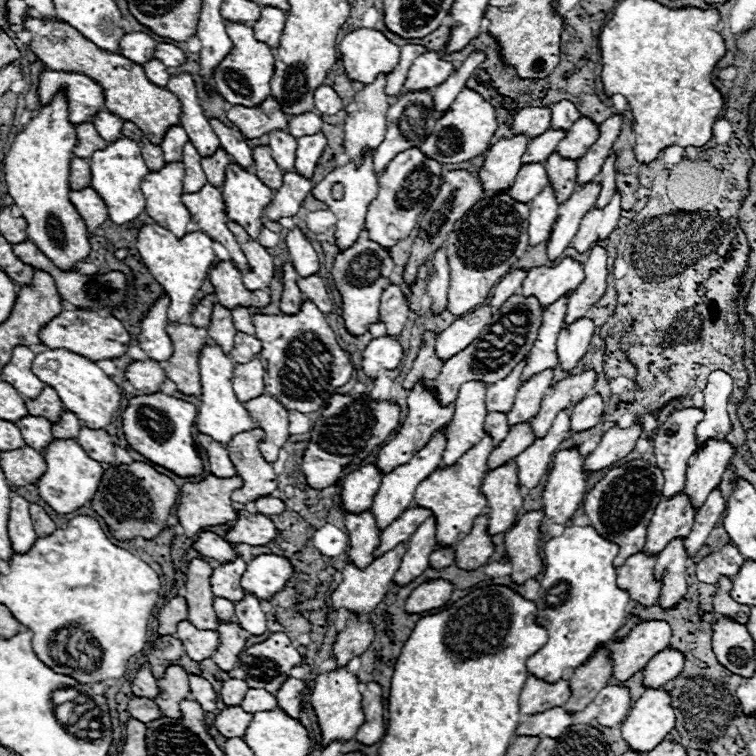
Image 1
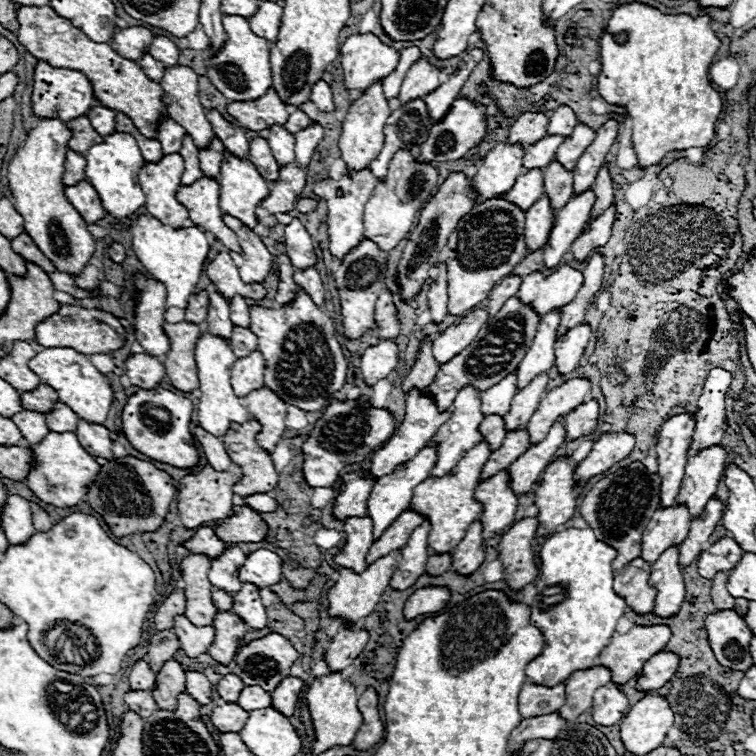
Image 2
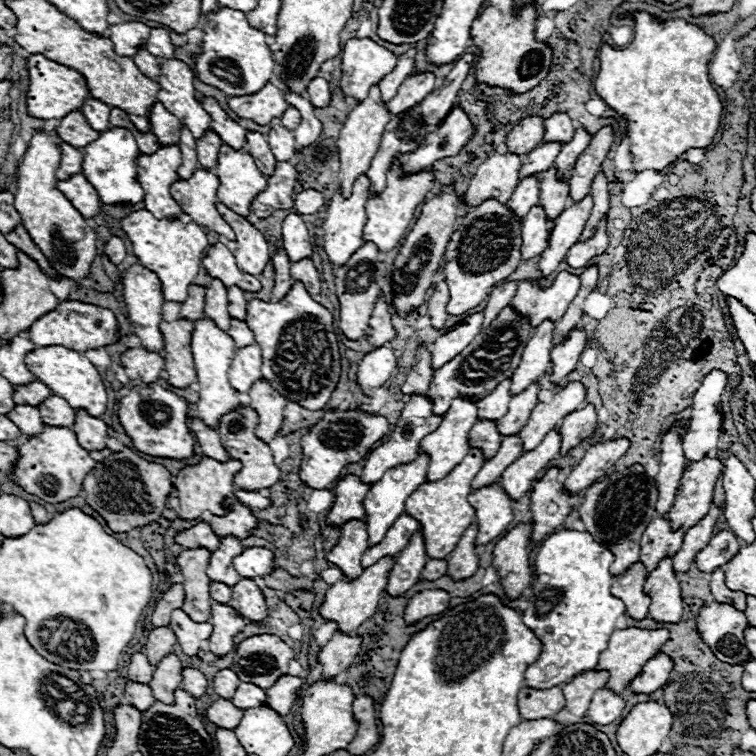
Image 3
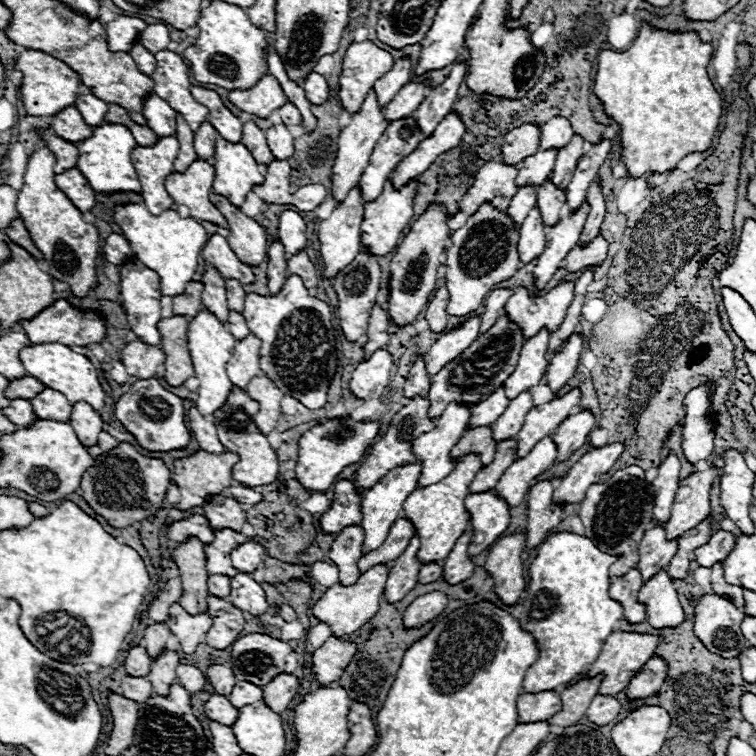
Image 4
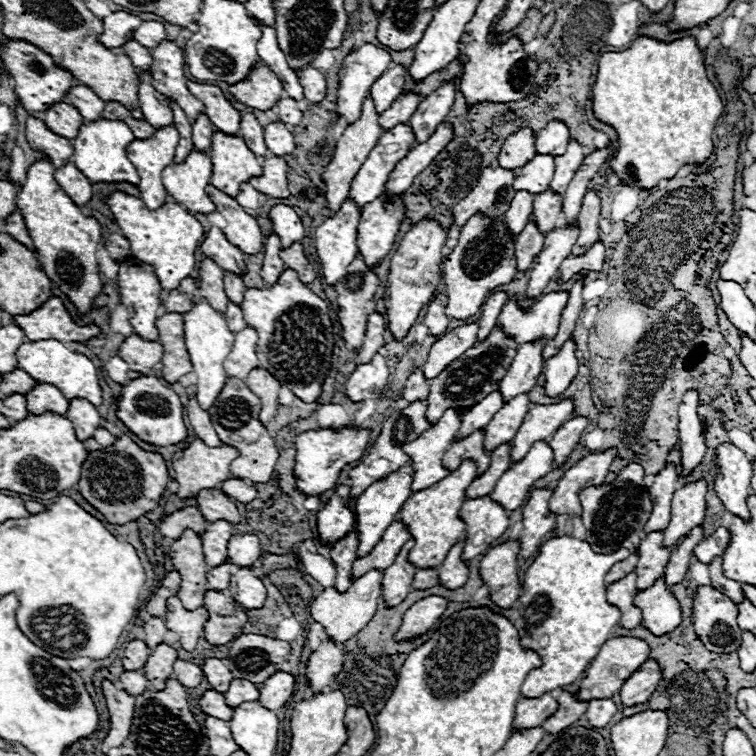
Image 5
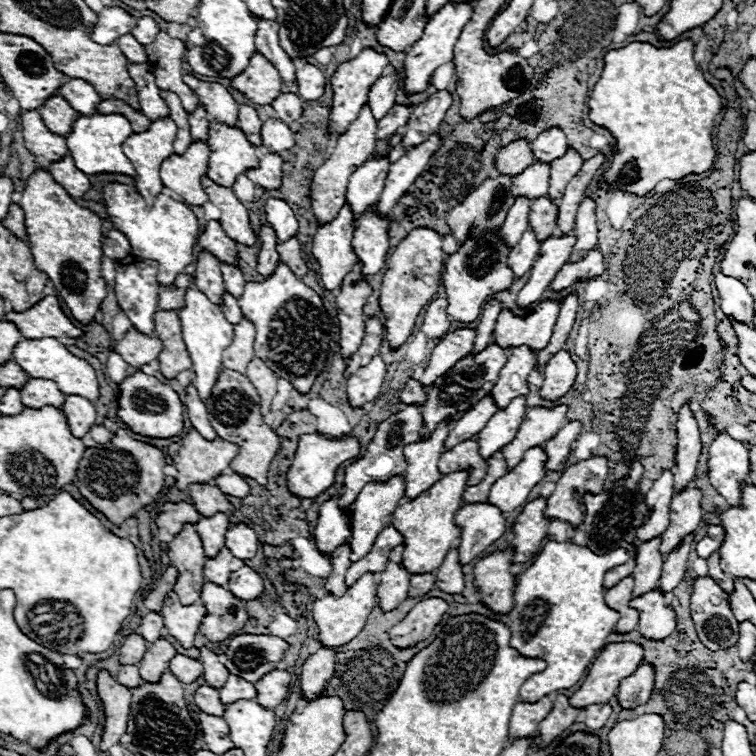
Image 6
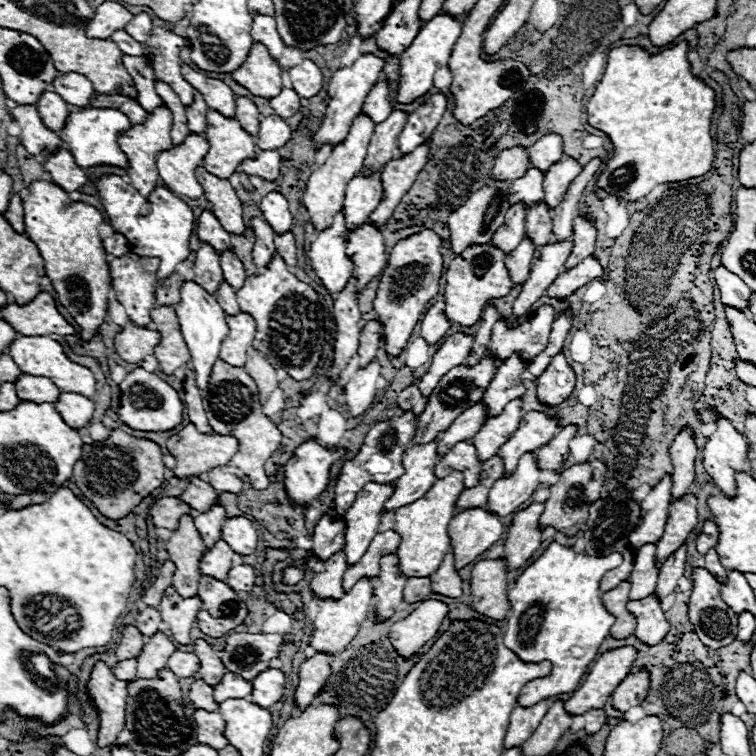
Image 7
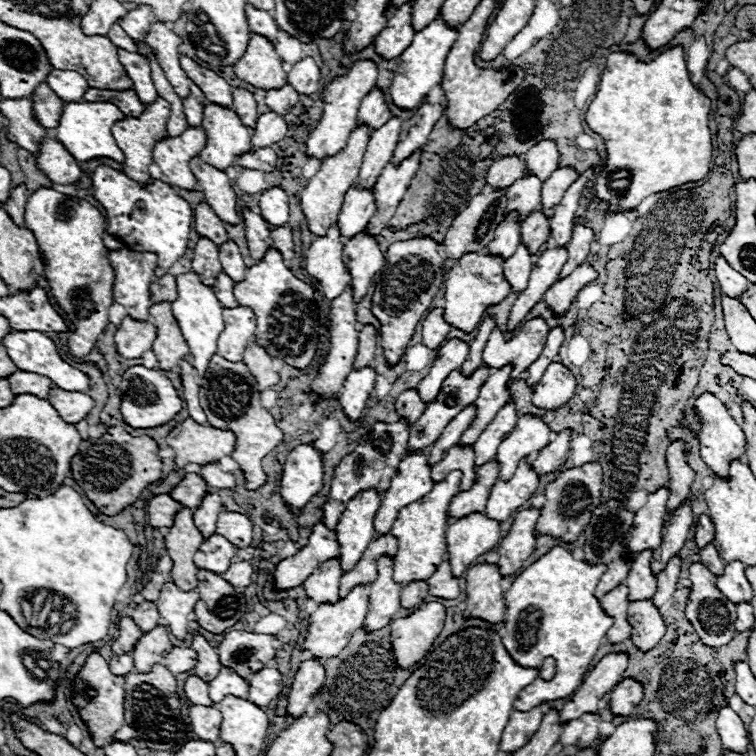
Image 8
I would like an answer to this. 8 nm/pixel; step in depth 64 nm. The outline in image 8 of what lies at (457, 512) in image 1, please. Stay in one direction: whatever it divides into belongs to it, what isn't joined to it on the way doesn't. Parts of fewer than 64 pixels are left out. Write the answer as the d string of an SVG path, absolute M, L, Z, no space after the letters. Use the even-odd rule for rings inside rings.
M450 472L442 482L436 482L430 494L404 506L392 522L390 534L398 538L398 552L394 556L394 580L408 584L416 580L428 580L430 574L446 560L446 508L450 500L458 494L460 472Z

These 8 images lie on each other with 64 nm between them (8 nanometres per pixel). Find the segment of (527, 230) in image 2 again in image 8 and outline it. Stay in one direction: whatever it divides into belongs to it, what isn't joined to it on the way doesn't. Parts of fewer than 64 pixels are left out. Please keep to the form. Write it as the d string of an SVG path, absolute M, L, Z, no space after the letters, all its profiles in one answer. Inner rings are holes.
M520 244L518 250L504 262L504 274L506 280L510 282L512 292L522 292L526 288L530 270L532 270L532 256L528 254L526 246Z

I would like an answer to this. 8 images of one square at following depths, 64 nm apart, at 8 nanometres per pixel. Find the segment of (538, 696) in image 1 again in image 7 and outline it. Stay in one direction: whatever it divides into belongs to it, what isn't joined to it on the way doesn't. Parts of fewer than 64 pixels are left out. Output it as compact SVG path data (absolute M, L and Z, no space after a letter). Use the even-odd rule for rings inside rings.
M542 700L530 708L516 706L510 714L510 724L504 738L504 750L508 750L510 746L522 746L534 734L540 720L546 716L548 706L550 706L550 700Z

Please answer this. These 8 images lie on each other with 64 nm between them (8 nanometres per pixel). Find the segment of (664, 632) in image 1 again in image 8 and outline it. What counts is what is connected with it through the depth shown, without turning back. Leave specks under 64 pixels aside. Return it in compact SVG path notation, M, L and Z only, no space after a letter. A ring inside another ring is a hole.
M608 654L604 656L584 678L582 686L568 698L564 708L560 710L562 722L570 722L580 718L584 712L596 712L596 702L610 692L620 680L622 672L628 666L628 654Z

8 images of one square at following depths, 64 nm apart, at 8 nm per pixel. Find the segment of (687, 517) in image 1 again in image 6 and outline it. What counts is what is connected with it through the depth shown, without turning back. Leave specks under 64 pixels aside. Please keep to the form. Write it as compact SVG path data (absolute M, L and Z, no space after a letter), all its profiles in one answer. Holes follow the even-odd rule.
M654 538L654 540L642 542L636 548L636 566L632 572L632 578L634 578L632 598L638 598L658 588L658 582L662 576L662 564L664 564L664 558L658 546L660 546L660 538Z

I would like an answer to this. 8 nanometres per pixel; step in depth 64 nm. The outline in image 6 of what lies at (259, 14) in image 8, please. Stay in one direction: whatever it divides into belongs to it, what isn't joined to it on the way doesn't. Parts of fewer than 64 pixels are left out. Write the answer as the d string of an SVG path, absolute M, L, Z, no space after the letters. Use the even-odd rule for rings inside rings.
M258 18L258 34L254 36L254 40L256 40L256 48L278 68L282 80L290 84L290 92L296 94L298 92L296 82L294 82L294 70L296 68L294 68L292 60L288 58L288 54L280 46L278 30L276 30L274 20Z

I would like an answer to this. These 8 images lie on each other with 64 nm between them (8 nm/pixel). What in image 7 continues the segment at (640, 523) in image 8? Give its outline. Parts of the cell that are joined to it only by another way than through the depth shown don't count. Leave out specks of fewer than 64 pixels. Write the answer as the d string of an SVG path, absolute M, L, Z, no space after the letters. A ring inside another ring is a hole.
M664 476L658 486L650 490L646 500L642 502L642 518L638 520L638 526L634 532L630 532L630 546L634 550L642 548L644 544L658 544L662 538L666 520L668 520L668 508L670 508L670 494L672 482L670 476Z

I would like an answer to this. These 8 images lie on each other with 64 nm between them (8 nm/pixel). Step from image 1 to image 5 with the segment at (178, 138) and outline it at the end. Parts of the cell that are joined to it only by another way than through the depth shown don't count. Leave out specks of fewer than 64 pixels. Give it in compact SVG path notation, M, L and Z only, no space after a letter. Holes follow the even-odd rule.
M138 70L138 76L142 78L142 86L138 86L138 92L140 92L138 98L140 98L140 110L142 110L144 118L146 118L154 128L174 124L170 104L168 104L166 96L162 96L158 90L154 90L150 72Z

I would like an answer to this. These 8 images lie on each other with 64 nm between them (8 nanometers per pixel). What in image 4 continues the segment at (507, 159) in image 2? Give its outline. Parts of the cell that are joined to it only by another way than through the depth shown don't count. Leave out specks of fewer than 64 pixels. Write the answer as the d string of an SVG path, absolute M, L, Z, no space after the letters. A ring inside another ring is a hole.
M486 162L478 174L470 190L464 194L464 198L458 202L458 210L466 216L474 214L478 206L490 202L496 210L508 210L512 196L516 194L516 180L518 170L516 166L506 166L500 162Z

